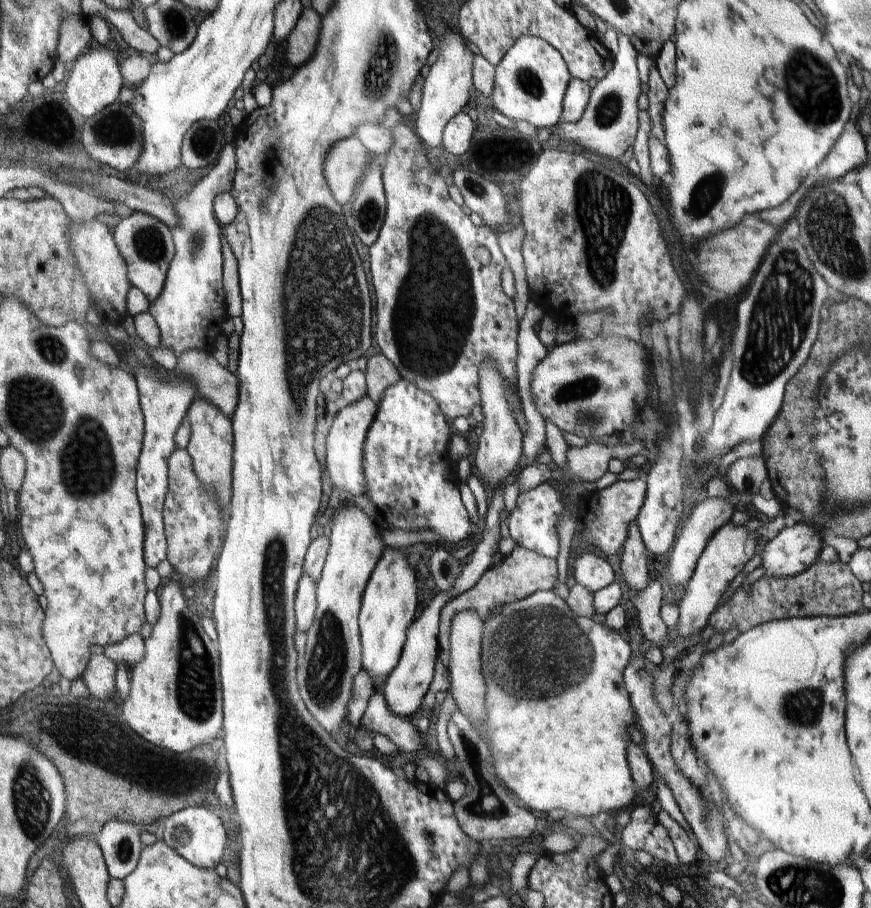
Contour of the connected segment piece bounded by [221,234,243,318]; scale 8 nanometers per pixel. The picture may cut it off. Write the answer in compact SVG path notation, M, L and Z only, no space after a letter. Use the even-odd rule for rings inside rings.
M221 234L221 251L223 254L223 289L227 316L242 316L242 297L237 271L237 260L224 234Z

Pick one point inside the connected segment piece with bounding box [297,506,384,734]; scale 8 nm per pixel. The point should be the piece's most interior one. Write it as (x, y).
(333, 652)

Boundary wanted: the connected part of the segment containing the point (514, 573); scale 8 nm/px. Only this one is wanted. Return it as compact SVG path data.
M516 545L510 555L504 556L503 561L496 566L491 566L480 577L474 586L463 593L450 599L441 610L439 624L438 658L449 668L449 630L453 618L460 611L475 612L483 624L490 618L491 612L498 606L514 601L521 601L538 591L550 591L557 579L557 560L540 556L537 552Z

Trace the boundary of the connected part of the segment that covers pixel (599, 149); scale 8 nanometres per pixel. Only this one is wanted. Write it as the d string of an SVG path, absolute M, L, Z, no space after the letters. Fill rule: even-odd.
M622 32L618 33L617 39L619 40L619 51L613 55L614 68L602 79L599 80L597 85L591 90L589 103L586 110L582 115L582 118L577 123L566 123L562 121L562 124L556 128L552 128L552 132L556 132L556 136L568 144L578 144L582 148L586 148L590 152L596 152L596 154L602 154L606 158L614 158L619 160L622 154L635 143L637 132L639 129L638 118L638 97L640 94L640 77L638 76L638 67L636 67L636 56L638 56L637 50L630 42L630 39Z

